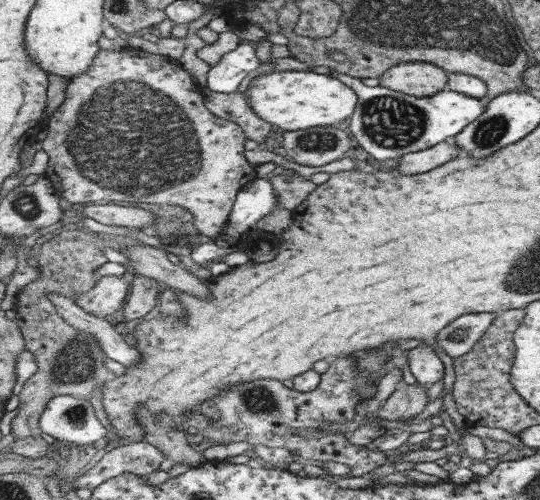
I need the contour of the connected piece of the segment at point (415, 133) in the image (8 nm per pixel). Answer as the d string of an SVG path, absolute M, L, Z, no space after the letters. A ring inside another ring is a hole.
M338 70L330 74L357 91L359 105L350 119L349 129L357 143L376 161L401 160L408 153L430 149L454 139L486 112L488 99L472 98L464 93L446 89L433 97L415 97L380 84L364 85L360 78L350 77Z

